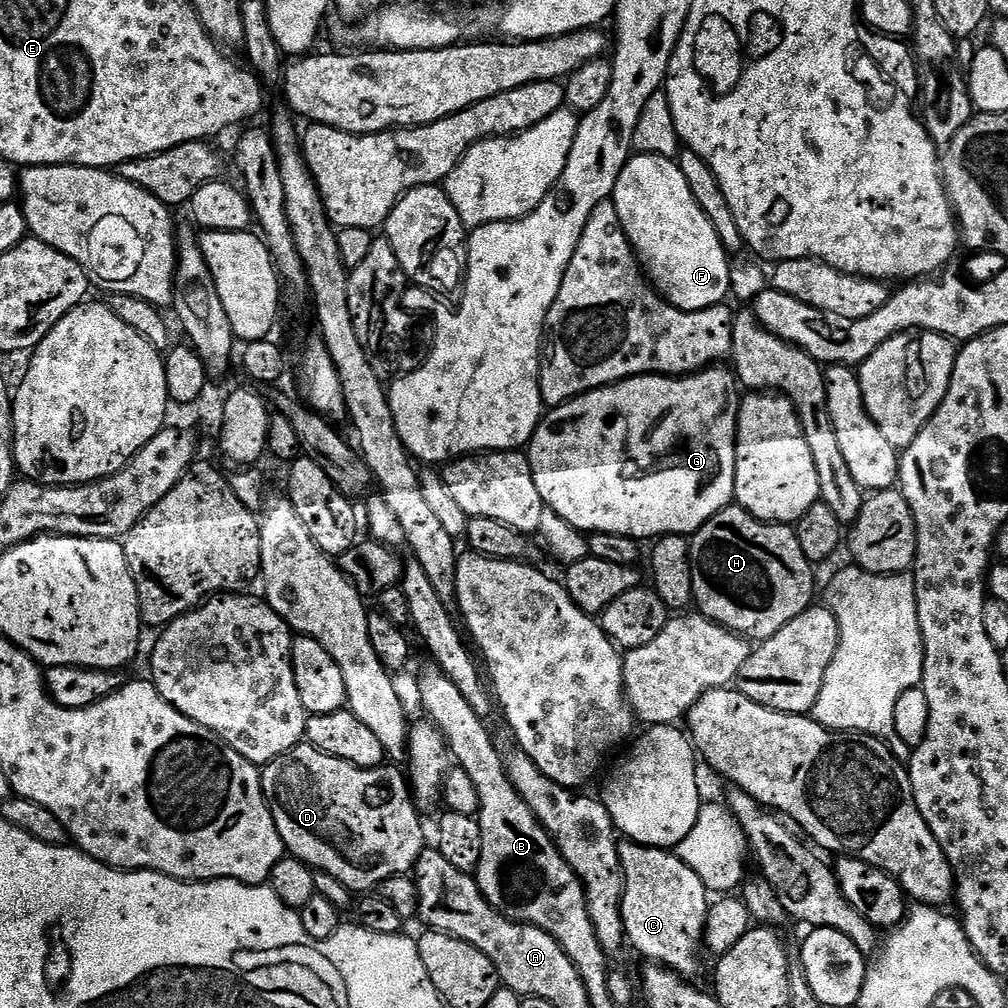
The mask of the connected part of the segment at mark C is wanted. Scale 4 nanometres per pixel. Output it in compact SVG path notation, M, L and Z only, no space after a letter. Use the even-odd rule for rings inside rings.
M624 842L620 844L620 865L624 871L624 897L620 909L627 943L633 944L645 956L645 961L663 964L665 968L671 968L685 978L692 978L696 972L696 951L701 951L704 927L708 921L708 887L672 850Z

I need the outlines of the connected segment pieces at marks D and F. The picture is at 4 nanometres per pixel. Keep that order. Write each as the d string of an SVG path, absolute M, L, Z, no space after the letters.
M307 742L297 744L295 748L291 748L286 754L282 754L271 760L269 764L263 765L260 781L264 787L264 797L268 803L270 814L274 818L274 826L278 826L278 834L282 838L285 849L316 872L325 872L330 874L330 878L338 878L338 882L342 882L353 893L371 893L383 880L388 880L391 876L403 876L411 873L416 867L418 858L425 850L426 841L424 841L424 828L420 825L419 814L421 815L421 813L418 811L418 805L410 791L409 781L406 779L405 773L403 771L400 773L396 768L399 767L359 768L342 758L322 754L314 745Z
M647 154L633 155L626 162L622 174L618 174L618 182L610 199L618 210L622 230L632 243L632 251L636 253L641 269L646 273L653 289L669 304L681 308L683 312L697 312L715 304L725 303L729 299L732 290L730 253L722 246L718 234L714 234L710 218L702 214L702 206L694 202L694 194L690 194L690 186L675 159Z

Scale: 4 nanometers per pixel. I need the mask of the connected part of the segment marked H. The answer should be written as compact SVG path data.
M729 506L714 514L710 522L703 524L691 537L690 543L692 594L699 615L723 628L729 628L737 636L752 642L763 642L778 634L786 622L798 618L798 614L813 607L812 591L816 588L812 581L814 565L806 558L806 554L802 554L795 527L769 524L767 520L754 518L745 508Z

